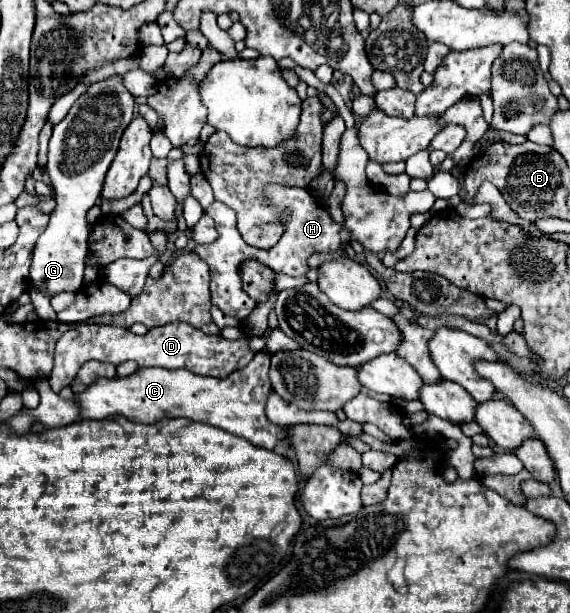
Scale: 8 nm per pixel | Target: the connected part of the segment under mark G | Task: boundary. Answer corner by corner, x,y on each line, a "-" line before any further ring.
115,74
107,80
95,82
53,128
53,136
49,140
49,162
45,168
55,188
57,208
51,212
49,226
33,248
31,262
31,284
45,296
79,292
83,288
85,256
89,254
89,222
85,220
85,214
101,196
103,178
117,154
121,134
129,126
133,112
135,100
121,84
121,76

